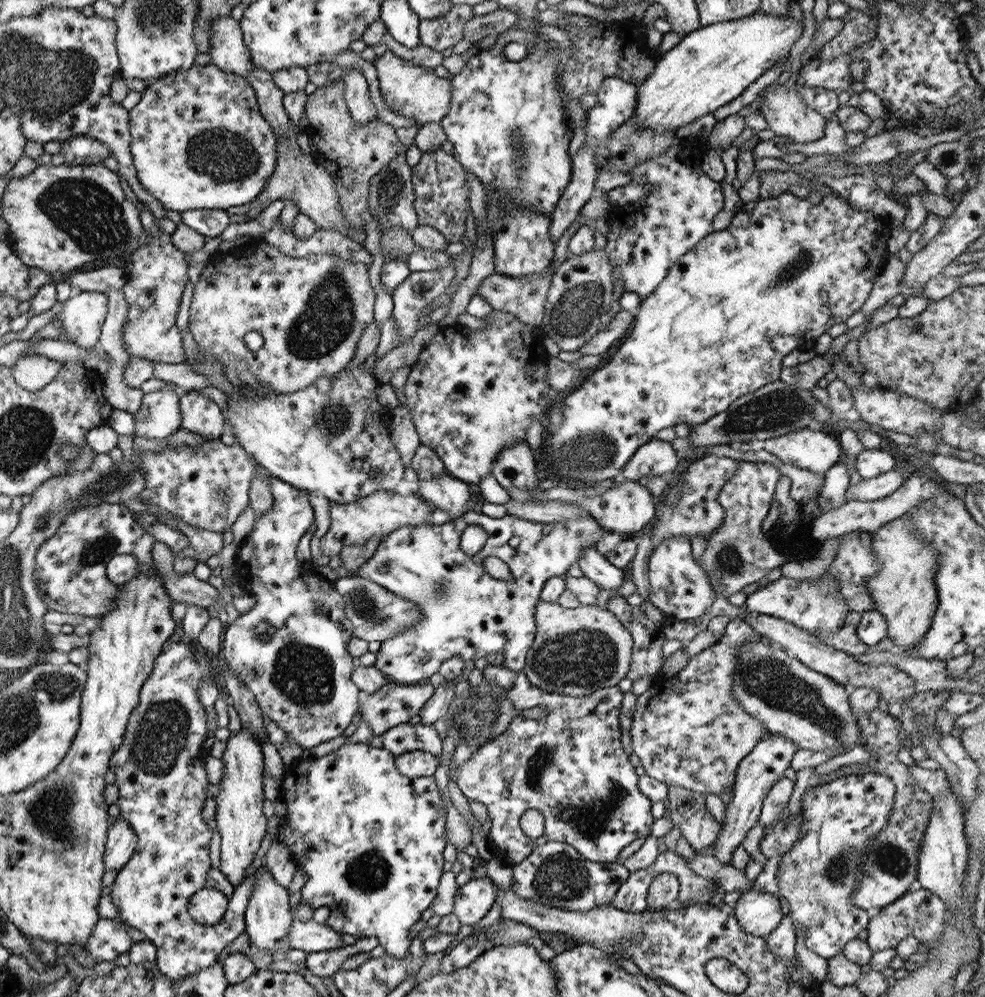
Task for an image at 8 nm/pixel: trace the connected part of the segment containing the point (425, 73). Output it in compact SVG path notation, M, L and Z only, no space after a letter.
M385 51L371 61L376 70L381 99L389 109L411 117L420 125L425 122L440 122L447 114L450 103L450 78L439 78L433 73L433 68L415 66L409 60L403 60L392 53Z

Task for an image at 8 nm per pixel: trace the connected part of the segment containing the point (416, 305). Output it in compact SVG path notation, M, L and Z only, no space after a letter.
M448 256L442 270L410 272L410 274L392 290L393 310L391 320L395 321L400 344L409 341L417 330L417 318L425 306L444 293L444 289L455 276L456 256Z

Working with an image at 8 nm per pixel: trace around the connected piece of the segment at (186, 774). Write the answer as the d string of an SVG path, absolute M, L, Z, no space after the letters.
M181 641L170 643L160 651L155 657L152 671L139 690L138 702L130 713L121 745L108 763L108 770L113 770L115 775L119 816L131 828L137 840L135 851L110 885L109 898L117 906L116 916L128 926L143 932L144 938L155 946L154 960L158 971L175 981L197 974L216 962L219 952L244 932L245 907L257 875L256 868L233 887L223 917L215 924L199 924L187 914L189 897L205 886L205 876L210 868L207 854L211 831L200 814L209 783L204 770L207 754L201 744L206 733L206 715L197 696L197 685L211 674L210 656L195 643L185 644Z

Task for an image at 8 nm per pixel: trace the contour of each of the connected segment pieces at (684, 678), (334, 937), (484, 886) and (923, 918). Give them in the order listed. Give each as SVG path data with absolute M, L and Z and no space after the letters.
M730 619L720 640L691 656L683 669L668 680L663 680L661 688L650 686L646 692L636 696L629 746L639 759L646 776L664 782L666 786L679 785L701 795L706 792L717 795L727 785L733 786L739 762L751 753L758 739L767 733L758 719L752 718L738 706L731 693L731 675L735 669L737 645L749 641L768 642L765 636L755 634L755 630L751 630L743 620Z
M309 918L305 921L291 921L287 931L287 946L289 949L303 952L319 952L343 946L340 933L329 928L327 924L318 924Z
M487 878L469 879L455 891L453 914L461 926L479 922L496 900L497 887Z
M929 890L907 891L895 902L870 913L865 942L872 953L885 950L885 948L895 949L897 943L905 937L914 938L920 948L932 948L933 943L940 940L939 936L945 930L944 912L945 905L943 905L943 901Z

